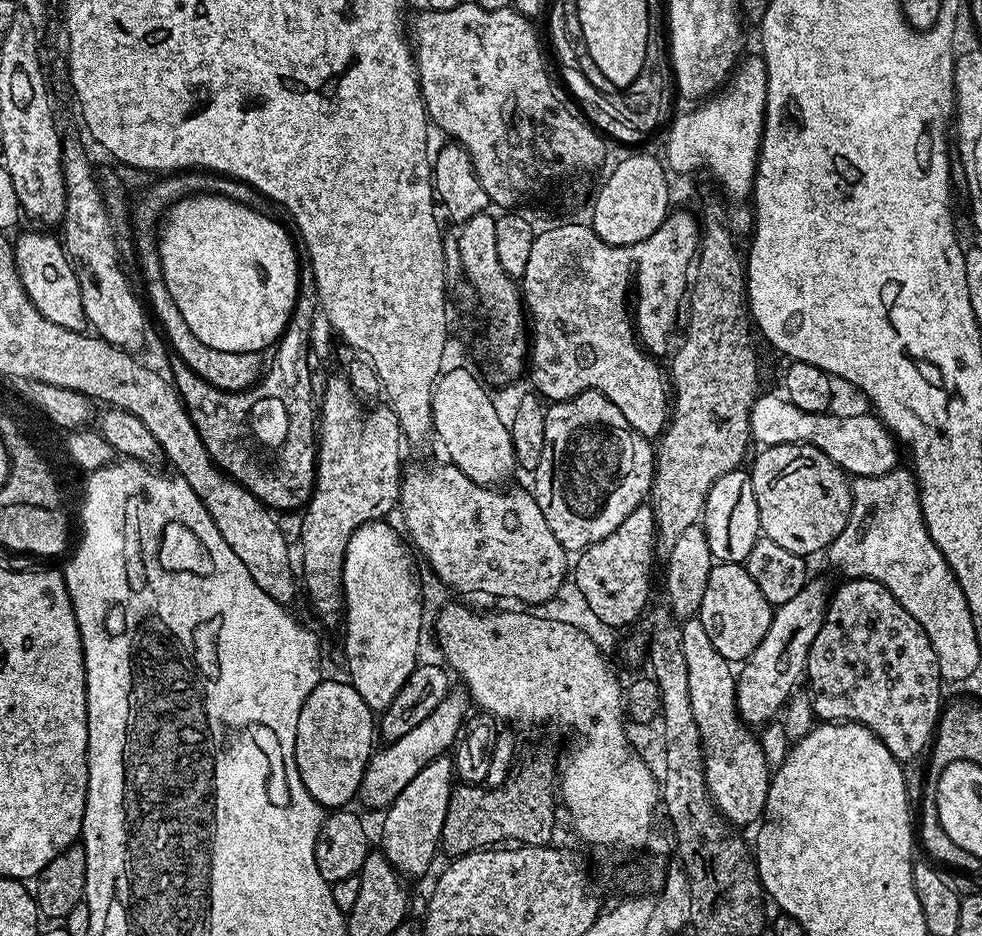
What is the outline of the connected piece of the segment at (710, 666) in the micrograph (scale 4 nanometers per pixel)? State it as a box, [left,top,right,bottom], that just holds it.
[680,618,772,825]

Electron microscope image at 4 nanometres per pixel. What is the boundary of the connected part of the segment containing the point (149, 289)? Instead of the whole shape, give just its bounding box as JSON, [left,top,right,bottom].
[142,272,261,392]

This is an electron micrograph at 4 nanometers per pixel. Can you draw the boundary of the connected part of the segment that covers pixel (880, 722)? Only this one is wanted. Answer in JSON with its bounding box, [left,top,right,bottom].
[806,578,940,762]

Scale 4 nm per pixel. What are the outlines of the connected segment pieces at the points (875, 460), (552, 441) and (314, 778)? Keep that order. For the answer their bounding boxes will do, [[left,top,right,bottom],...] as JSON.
[[751,393,899,477],[534,392,654,554],[296,680,374,810]]

